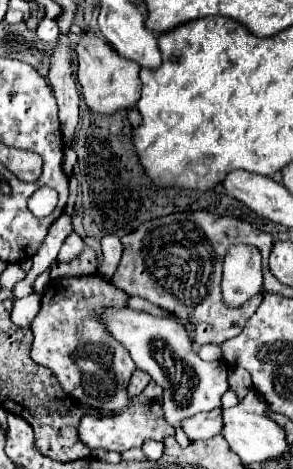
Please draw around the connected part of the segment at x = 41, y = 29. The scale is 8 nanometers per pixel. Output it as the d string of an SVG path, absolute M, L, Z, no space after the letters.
M43 18L37 26L37 38L43 40L43 42L55 42L57 40L57 34L59 34L59 28L57 28L57 22L51 20L51 18Z

